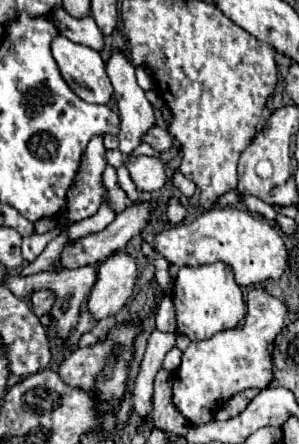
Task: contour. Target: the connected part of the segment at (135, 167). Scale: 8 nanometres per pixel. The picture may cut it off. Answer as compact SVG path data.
M112 149L112 151L106 151L106 161L116 169L126 165L134 185L140 191L158 191L166 183L164 163L156 157L144 157L144 155L132 157L132 155L120 153L118 149Z

